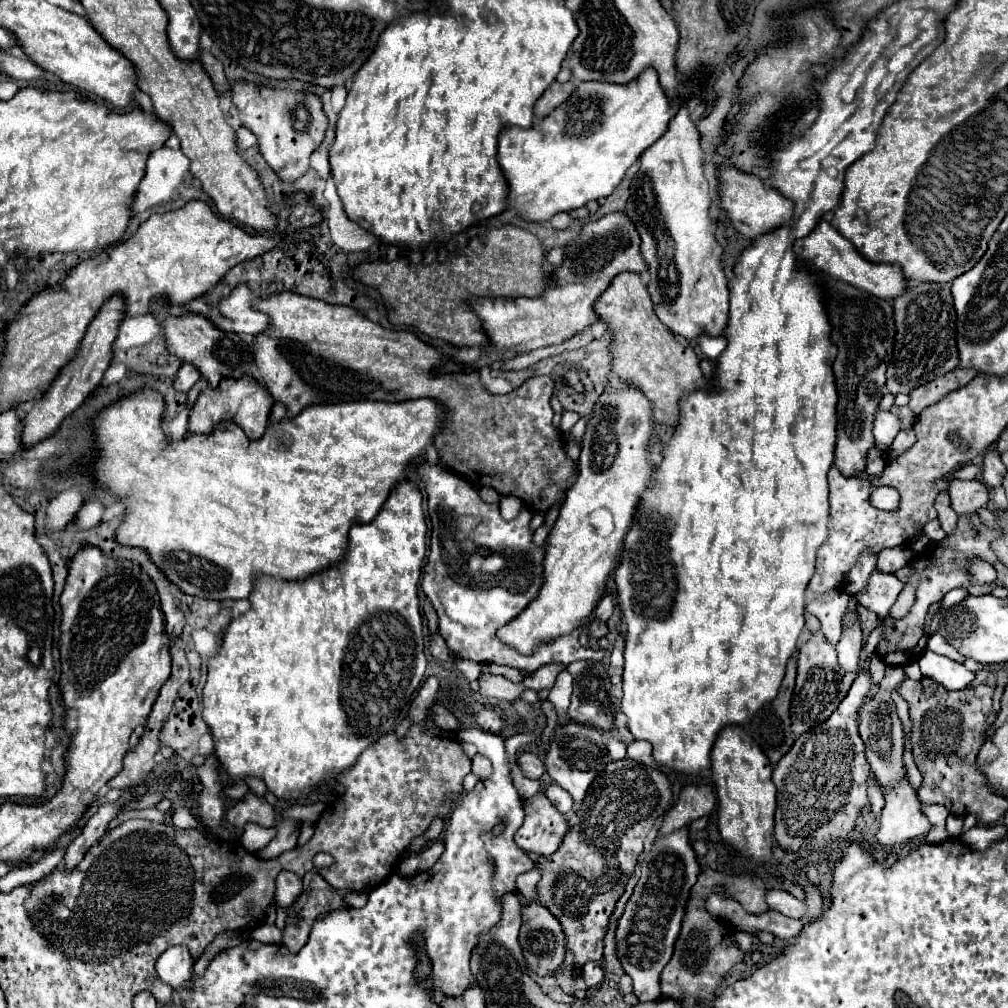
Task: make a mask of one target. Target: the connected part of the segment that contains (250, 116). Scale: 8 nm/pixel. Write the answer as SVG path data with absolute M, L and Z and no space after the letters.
M236 82L232 84L232 104L242 126L256 134L264 160L284 182L294 182L308 172L310 154L322 144L328 128L328 118L322 112L320 98L314 94L292 92L288 88L272 90L250 82Z

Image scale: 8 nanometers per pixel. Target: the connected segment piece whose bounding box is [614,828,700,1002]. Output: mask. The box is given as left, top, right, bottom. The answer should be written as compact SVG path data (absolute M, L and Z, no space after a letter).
M688 828L676 830L668 836L658 836L642 862L642 876L626 902L614 936L616 956L624 972L632 978L634 994L640 1002L656 1000L660 996L660 972L672 958L688 892L696 884L698 872L700 866L688 844Z

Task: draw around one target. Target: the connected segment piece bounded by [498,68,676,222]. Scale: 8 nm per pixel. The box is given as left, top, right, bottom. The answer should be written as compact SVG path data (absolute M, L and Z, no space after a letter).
M648 68L648 72L644 72L644 76L640 76L640 80L634 80L634 84L604 84L604 82L584 82L576 88L576 92L562 104L562 108L556 108L556 112L552 112L552 116L546 116L542 122L534 124L528 130L522 128L506 128L504 132L500 132L498 136L498 164L504 172L504 178L508 182L508 208L516 210L516 214L526 220L526 222L548 222L554 214L558 212L570 212L576 208L586 206L590 200L600 200L610 196L616 186L622 182L626 170L640 158L640 152L644 152L644 148L652 146L662 134L664 128L668 128L670 118L676 114L676 106L668 104L668 100L664 98L664 90L658 84L658 76L656 72L652 72L652 68Z

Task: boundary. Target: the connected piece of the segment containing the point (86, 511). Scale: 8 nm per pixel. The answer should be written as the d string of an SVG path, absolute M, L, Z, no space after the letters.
M88 500L80 510L78 510L78 516L76 516L76 524L80 528L92 528L100 522L102 518L102 512L104 512L104 504L100 500Z

